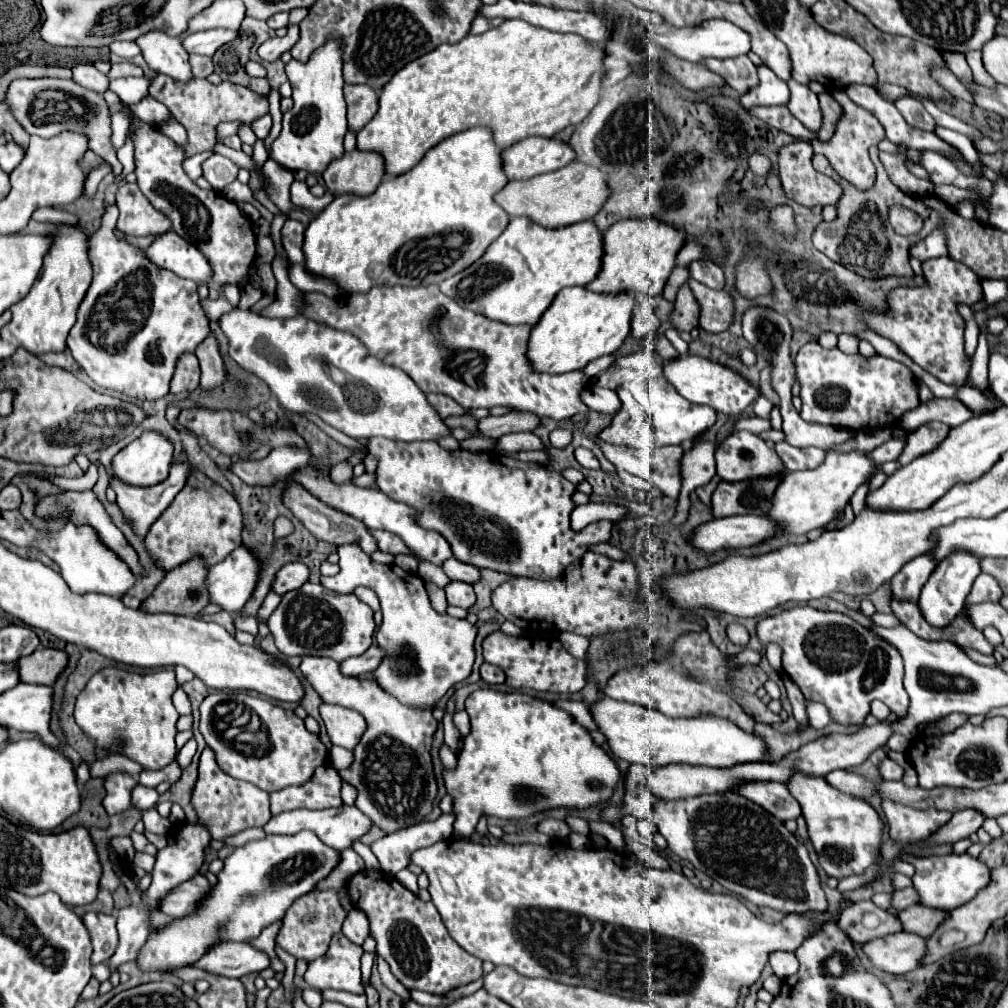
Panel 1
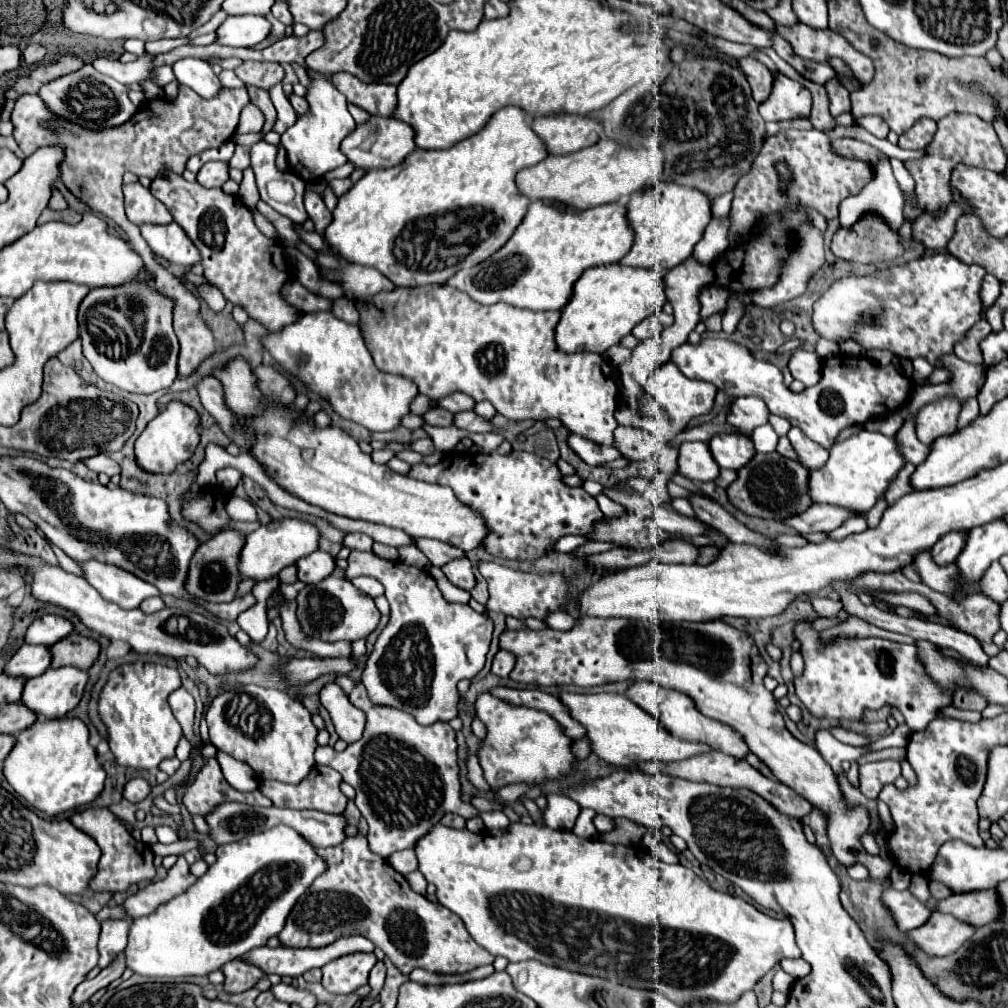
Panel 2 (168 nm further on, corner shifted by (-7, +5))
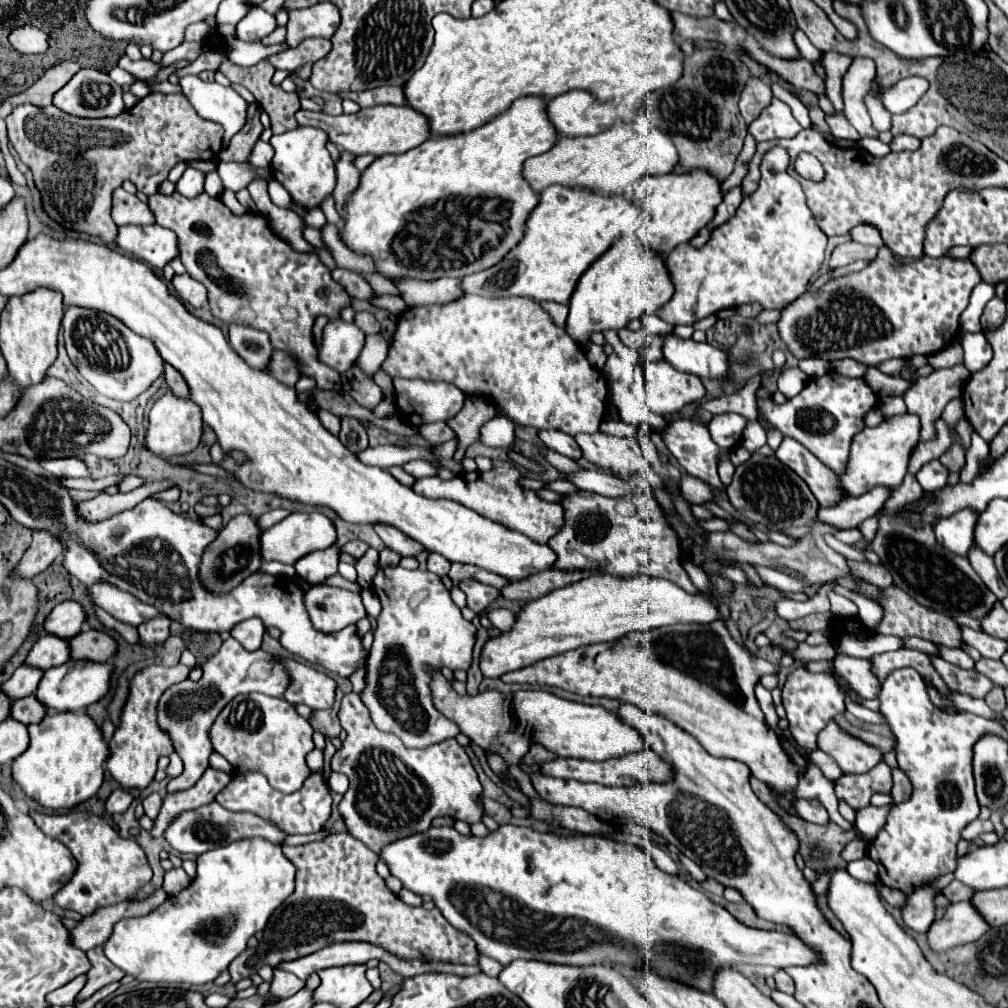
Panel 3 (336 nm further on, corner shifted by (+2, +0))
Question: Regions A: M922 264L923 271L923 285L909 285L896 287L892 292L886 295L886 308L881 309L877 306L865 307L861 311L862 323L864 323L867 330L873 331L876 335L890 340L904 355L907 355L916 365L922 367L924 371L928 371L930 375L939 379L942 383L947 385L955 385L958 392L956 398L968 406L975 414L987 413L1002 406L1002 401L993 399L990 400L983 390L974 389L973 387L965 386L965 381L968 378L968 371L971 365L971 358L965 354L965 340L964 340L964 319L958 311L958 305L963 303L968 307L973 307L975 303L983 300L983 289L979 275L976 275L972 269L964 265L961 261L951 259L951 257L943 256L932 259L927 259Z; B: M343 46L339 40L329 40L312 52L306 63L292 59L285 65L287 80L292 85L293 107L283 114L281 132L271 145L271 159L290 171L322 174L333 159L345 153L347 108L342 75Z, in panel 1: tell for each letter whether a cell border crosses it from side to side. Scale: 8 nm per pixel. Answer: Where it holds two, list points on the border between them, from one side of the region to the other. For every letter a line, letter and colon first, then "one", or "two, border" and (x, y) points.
A: one
B: one

